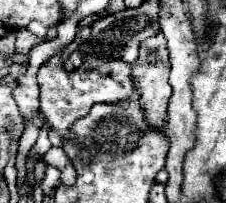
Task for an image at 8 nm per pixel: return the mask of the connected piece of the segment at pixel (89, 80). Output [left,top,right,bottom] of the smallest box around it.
[37,51,133,137]

